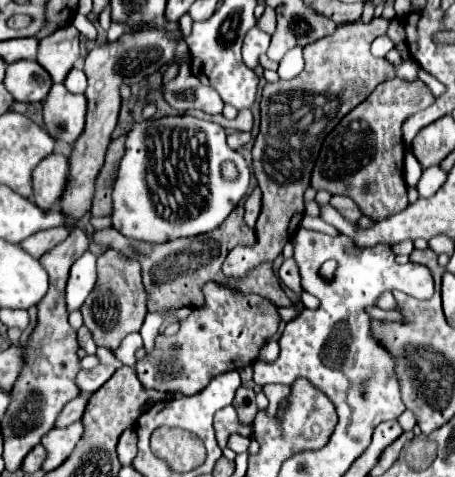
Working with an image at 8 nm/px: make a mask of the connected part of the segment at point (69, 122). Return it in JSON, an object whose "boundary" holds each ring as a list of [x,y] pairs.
{"boundary":[[[52,85],[44,101],[44,125],[56,141],[74,145],[86,125],[86,97],[70,93],[64,85]]]}

